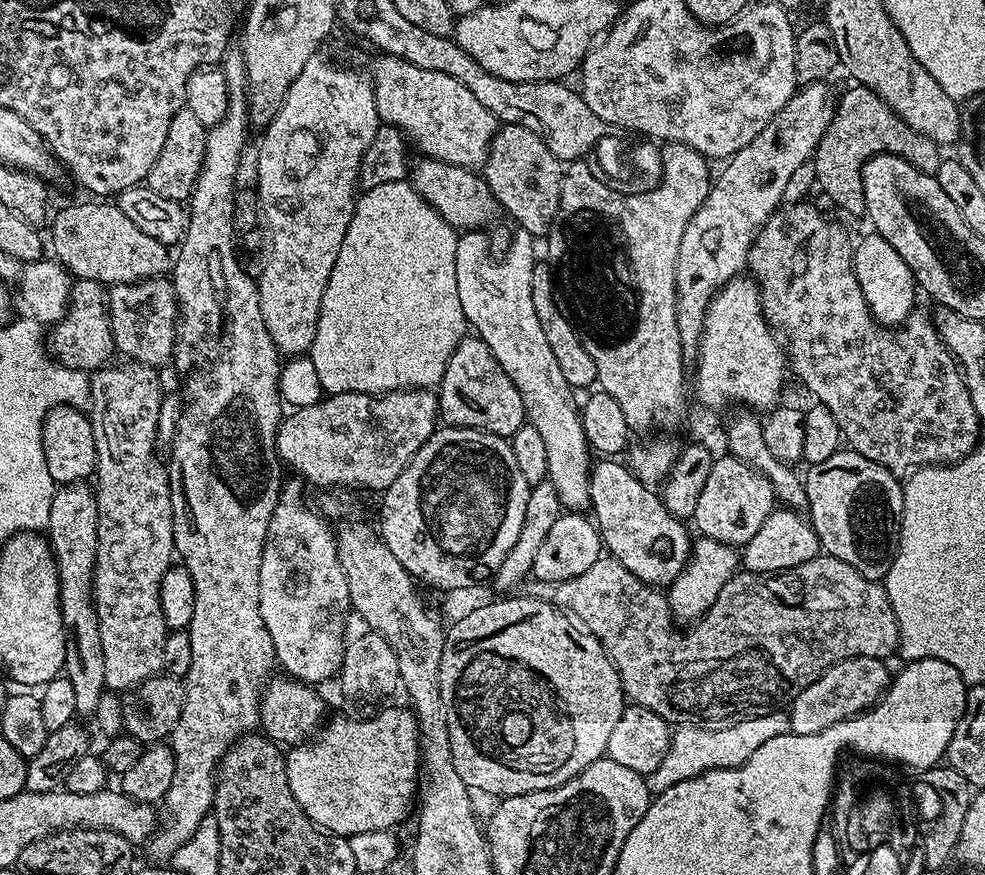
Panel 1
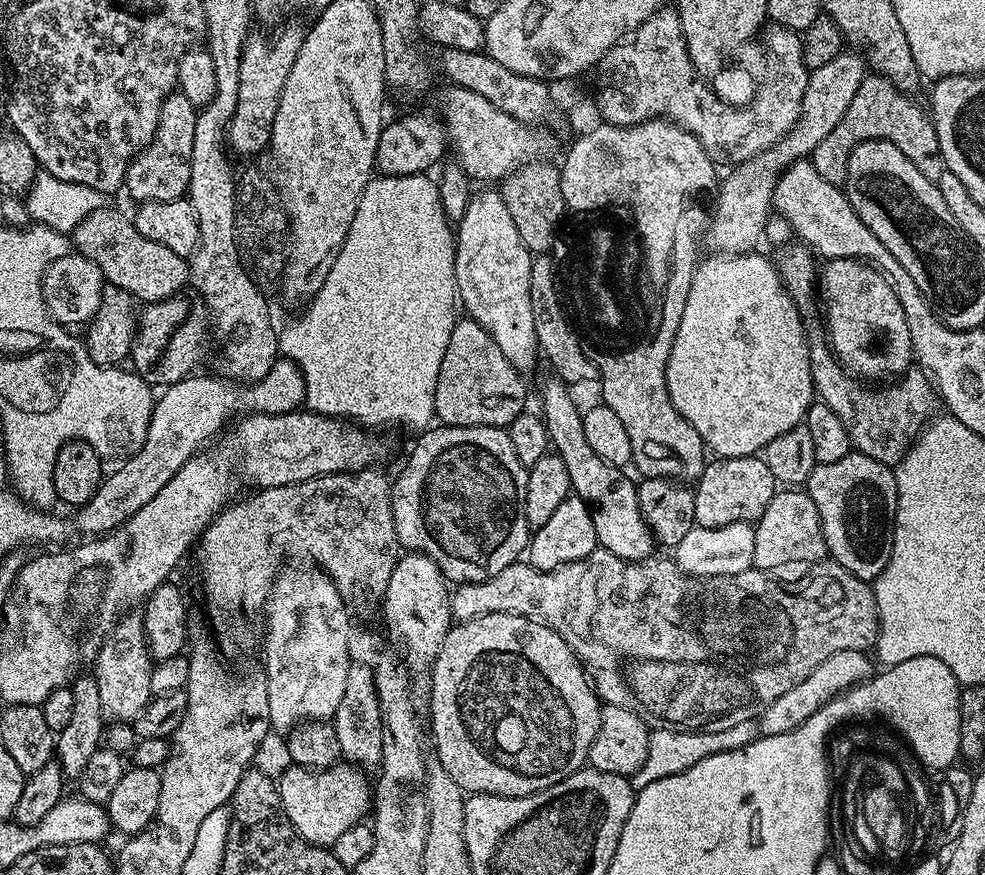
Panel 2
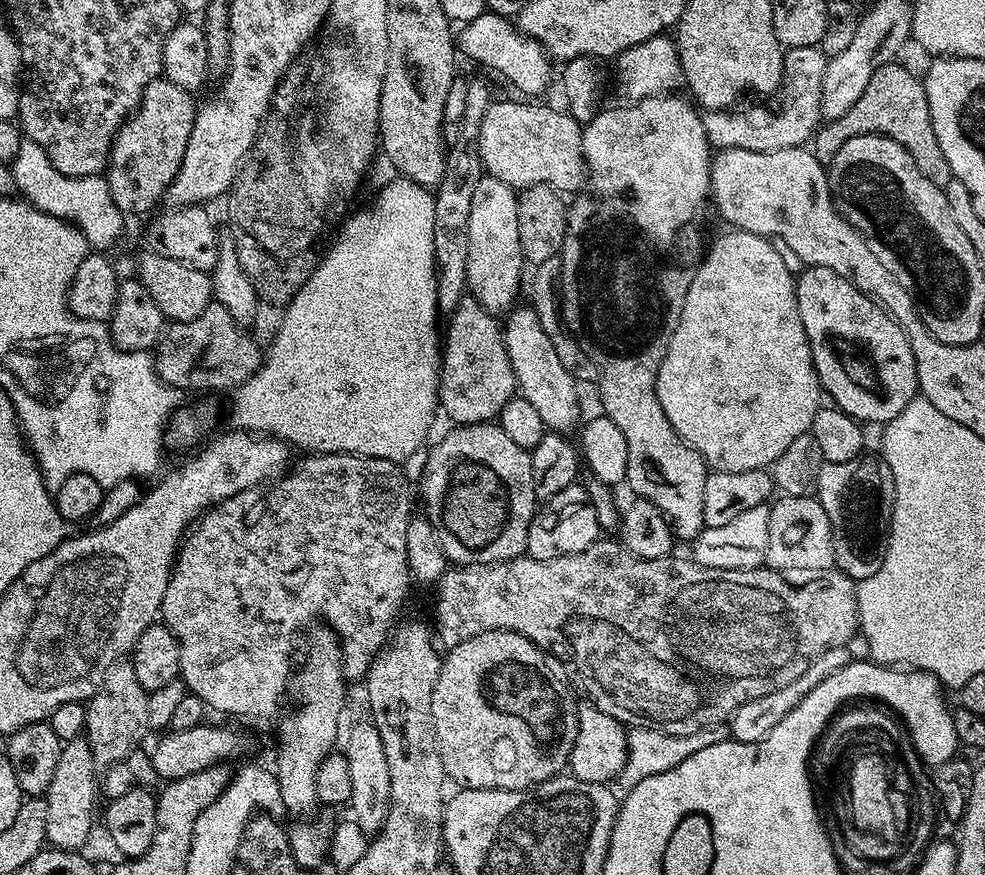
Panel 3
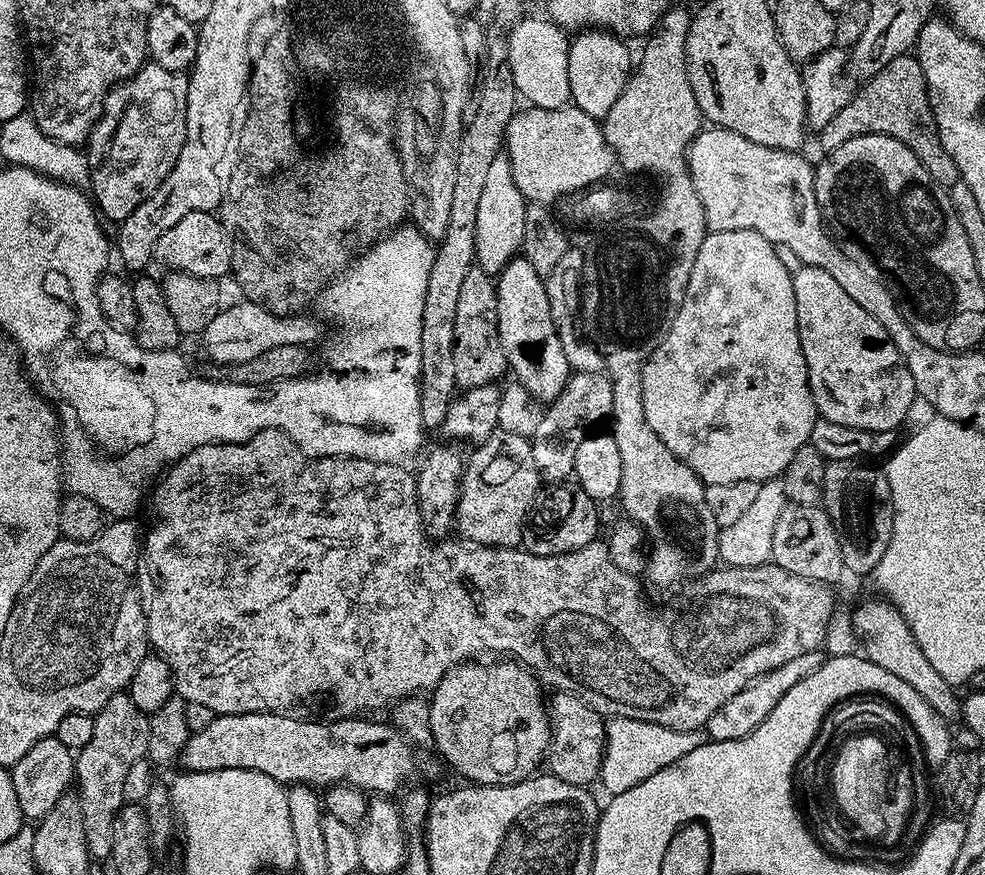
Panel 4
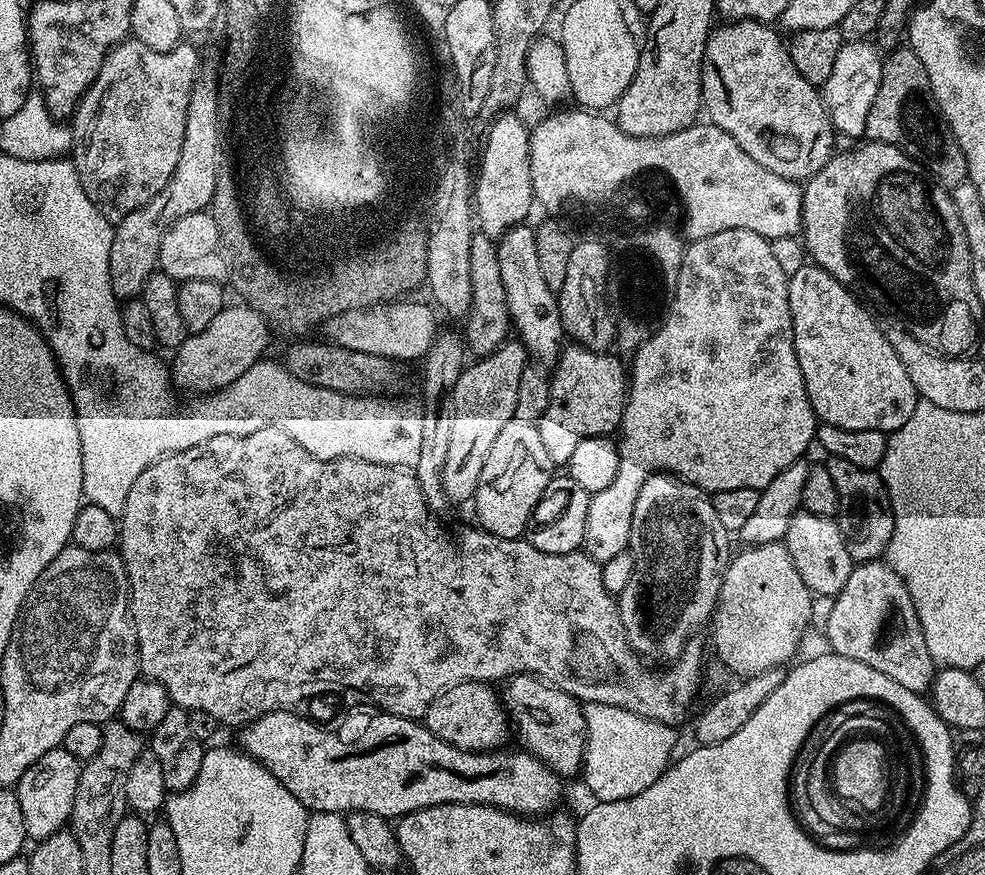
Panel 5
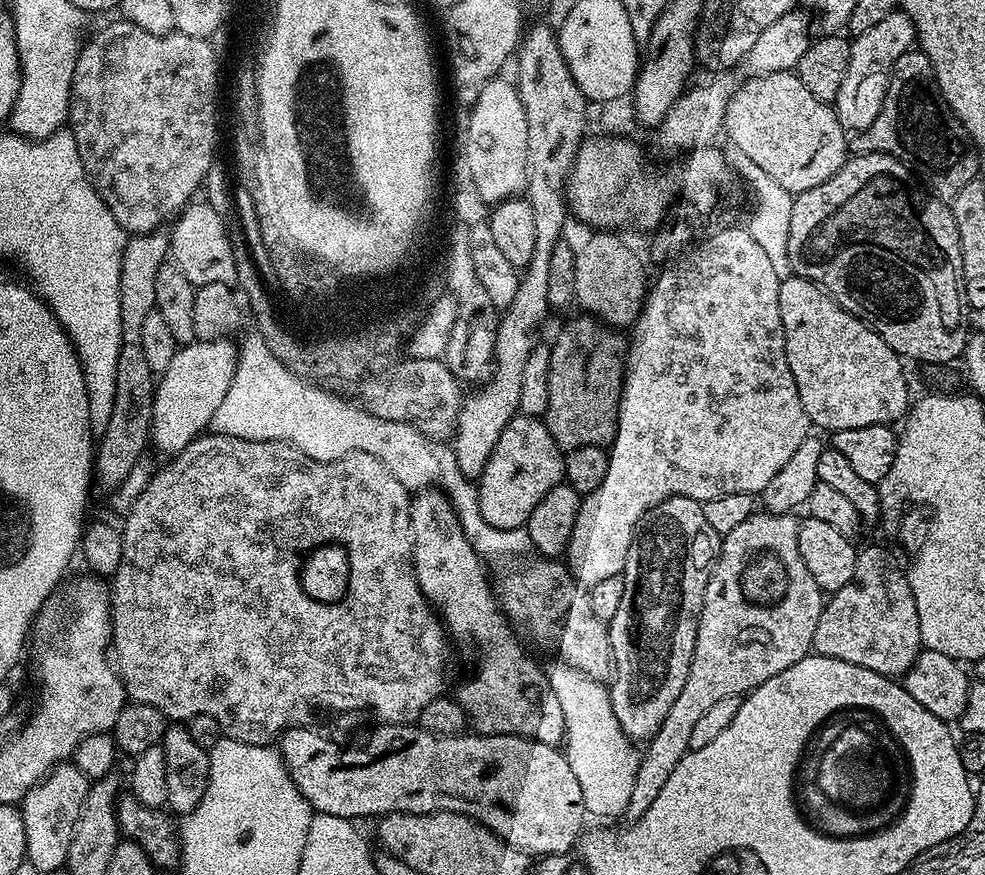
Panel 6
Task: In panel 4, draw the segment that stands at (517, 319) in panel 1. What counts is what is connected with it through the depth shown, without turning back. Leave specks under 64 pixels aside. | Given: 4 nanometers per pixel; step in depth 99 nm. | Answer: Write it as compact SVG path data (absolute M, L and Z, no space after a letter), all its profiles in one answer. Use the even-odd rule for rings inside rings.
M507 155L494 158L478 201L478 222L474 230L475 263L489 274L499 274L523 249L522 234L529 205L512 177Z

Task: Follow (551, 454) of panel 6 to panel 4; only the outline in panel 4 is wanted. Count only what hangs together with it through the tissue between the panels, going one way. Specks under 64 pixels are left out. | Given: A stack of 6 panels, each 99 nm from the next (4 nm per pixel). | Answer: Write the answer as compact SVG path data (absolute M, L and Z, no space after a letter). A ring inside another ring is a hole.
M499 430L493 432L482 444L475 445L467 457L464 477L460 480L460 497L456 503L455 531L460 531L457 533L463 539L484 544L487 548L517 547L524 539L524 523L528 513L532 511L532 505L538 499L540 487L542 488L542 481L538 474L538 466L534 464L531 439Z

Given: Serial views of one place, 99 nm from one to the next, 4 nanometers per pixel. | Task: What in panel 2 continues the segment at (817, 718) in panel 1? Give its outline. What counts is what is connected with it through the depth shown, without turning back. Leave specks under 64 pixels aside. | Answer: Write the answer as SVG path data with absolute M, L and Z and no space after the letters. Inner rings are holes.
M838 650L838 654L830 654L830 658L826 658L826 662L818 662L818 666L814 666L814 670L810 670L810 674L806 674L806 678L802 678L802 682L798 682L798 686L786 690L786 694L782 694L782 698L774 698L774 702L770 702L770 706L766 706L766 710L761 712L758 717L759 735L773 736L794 730L806 718L810 718L810 714L814 714L822 706L826 706L826 702L830 702L832 697L839 696L841 692L845 692L855 684L861 684L873 675L874 667L872 668L871 663L873 664L873 661L868 652Z

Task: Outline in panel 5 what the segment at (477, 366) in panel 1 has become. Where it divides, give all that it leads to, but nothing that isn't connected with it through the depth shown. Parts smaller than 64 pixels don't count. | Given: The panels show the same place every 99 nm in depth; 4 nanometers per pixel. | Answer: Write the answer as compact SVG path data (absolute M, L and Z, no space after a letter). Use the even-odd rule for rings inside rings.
M476 234L470 242L470 286L472 287L472 308L466 317L462 336L466 348L473 357L488 356L500 348L510 336L510 321L506 306L506 286L502 286L502 273L498 267L498 254L493 237Z

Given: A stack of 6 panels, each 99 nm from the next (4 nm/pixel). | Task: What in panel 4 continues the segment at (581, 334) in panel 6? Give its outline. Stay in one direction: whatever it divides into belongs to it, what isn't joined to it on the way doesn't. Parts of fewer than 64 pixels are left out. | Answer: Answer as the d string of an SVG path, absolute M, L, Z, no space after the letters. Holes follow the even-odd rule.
M572 372L558 398L545 407L542 423L530 437L534 450L534 464L538 466L541 481L555 486L567 481L574 473L574 453L582 442L597 427L600 419L611 417L614 406L612 381L604 372L582 374Z

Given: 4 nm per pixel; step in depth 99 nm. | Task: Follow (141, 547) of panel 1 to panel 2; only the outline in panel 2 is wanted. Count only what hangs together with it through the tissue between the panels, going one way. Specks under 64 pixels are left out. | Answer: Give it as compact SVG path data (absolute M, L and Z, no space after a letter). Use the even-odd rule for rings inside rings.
M125 614L104 638L104 645L94 661L94 675L102 710L109 721L135 721L148 701L153 699L150 674L153 666L148 640L144 637L144 618L140 614Z

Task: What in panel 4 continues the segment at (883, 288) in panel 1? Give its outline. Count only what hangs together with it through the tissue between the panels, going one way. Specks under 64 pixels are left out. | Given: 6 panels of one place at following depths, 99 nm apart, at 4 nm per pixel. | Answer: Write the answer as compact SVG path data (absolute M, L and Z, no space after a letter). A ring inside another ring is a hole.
M801 266L792 273L792 285L794 306L798 310L798 338L802 342L802 354L806 358L808 381L817 413L830 422L854 426L873 434L895 433L907 420L910 406L918 399L918 393L910 370L904 365L900 351L894 346L882 322L878 322L874 314L862 310L862 306L858 306L858 302L854 302L854 298L850 298L850 294L846 294L846 290L842 290L842 286L826 274L826 270Z

